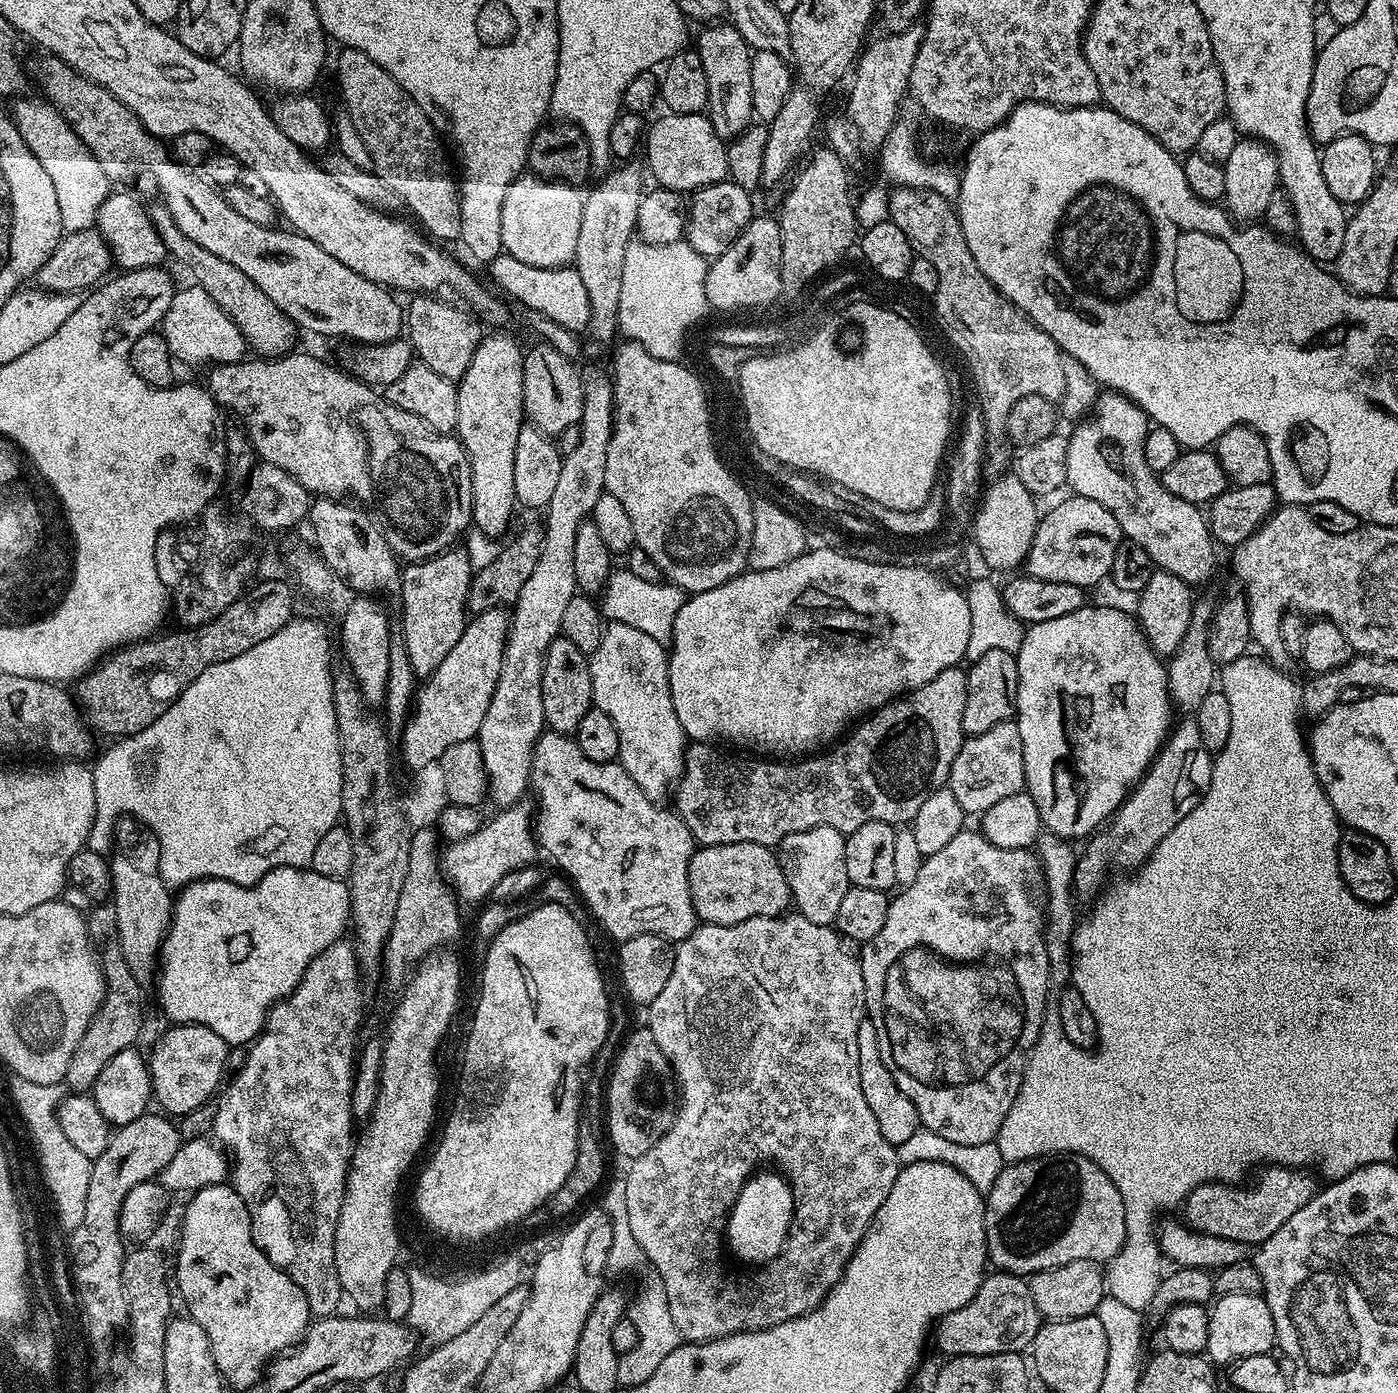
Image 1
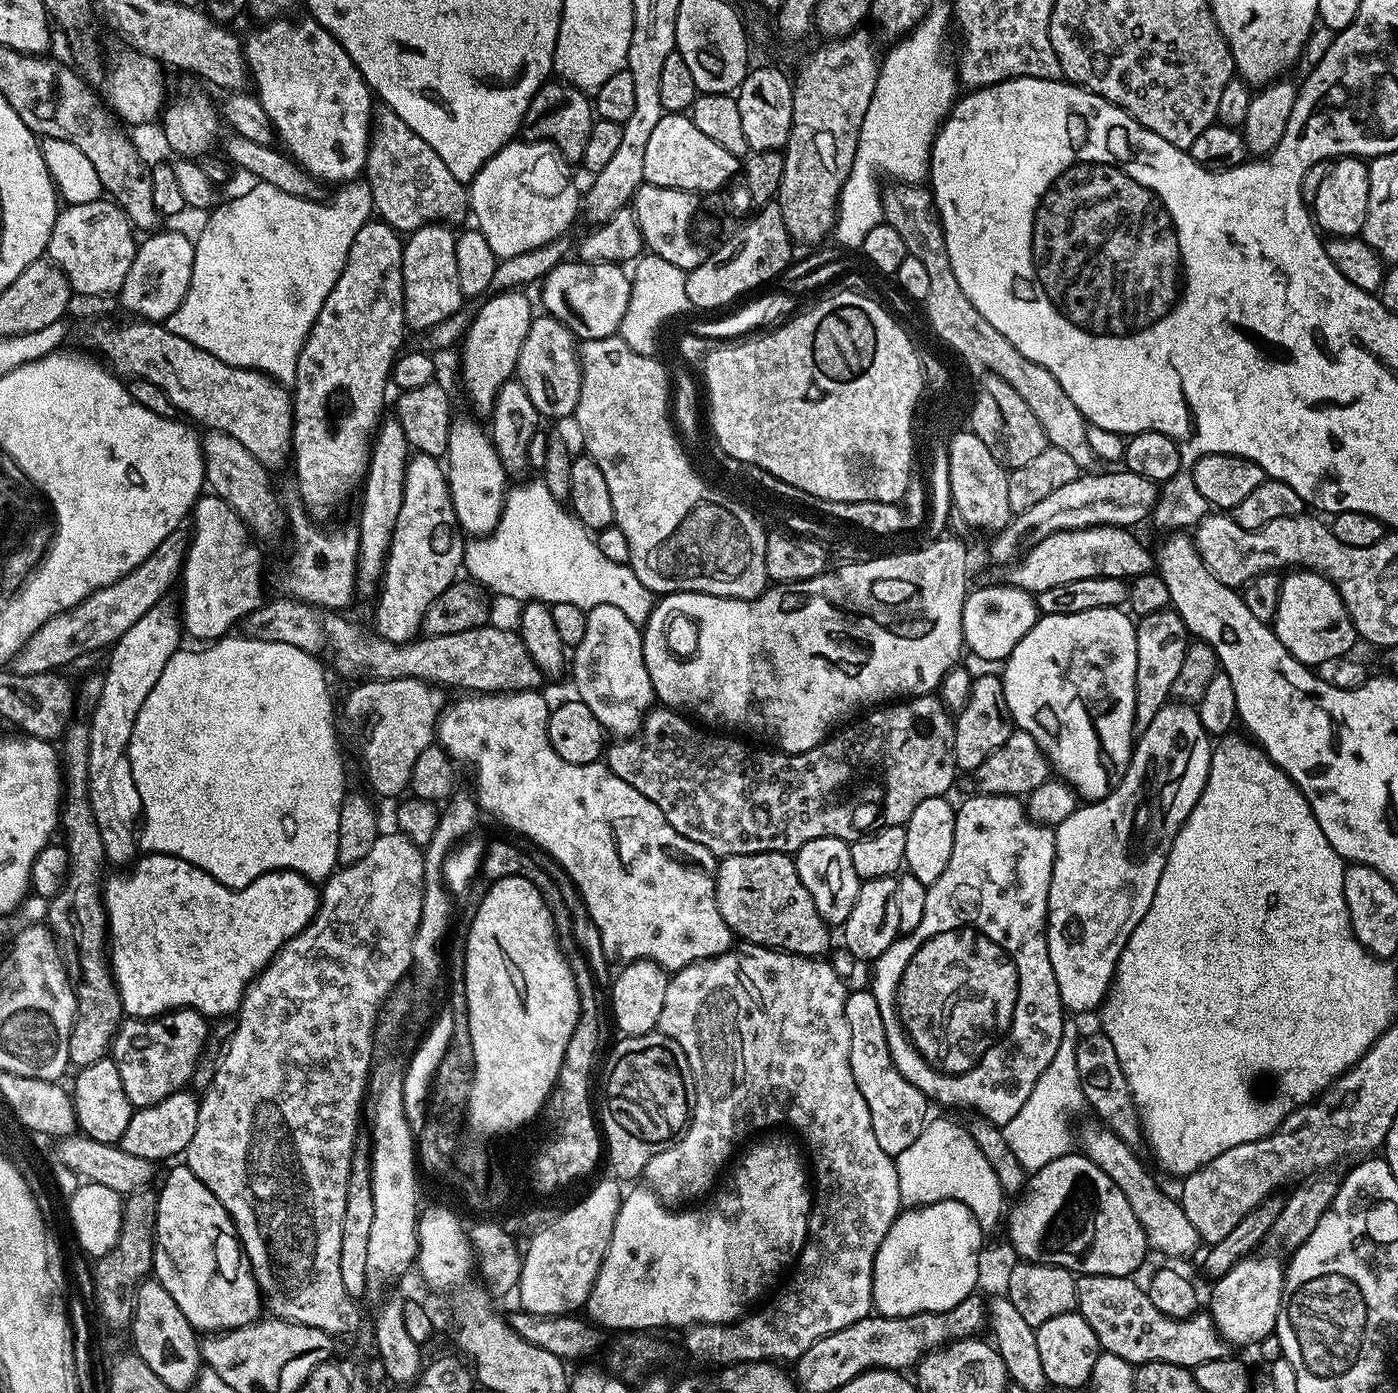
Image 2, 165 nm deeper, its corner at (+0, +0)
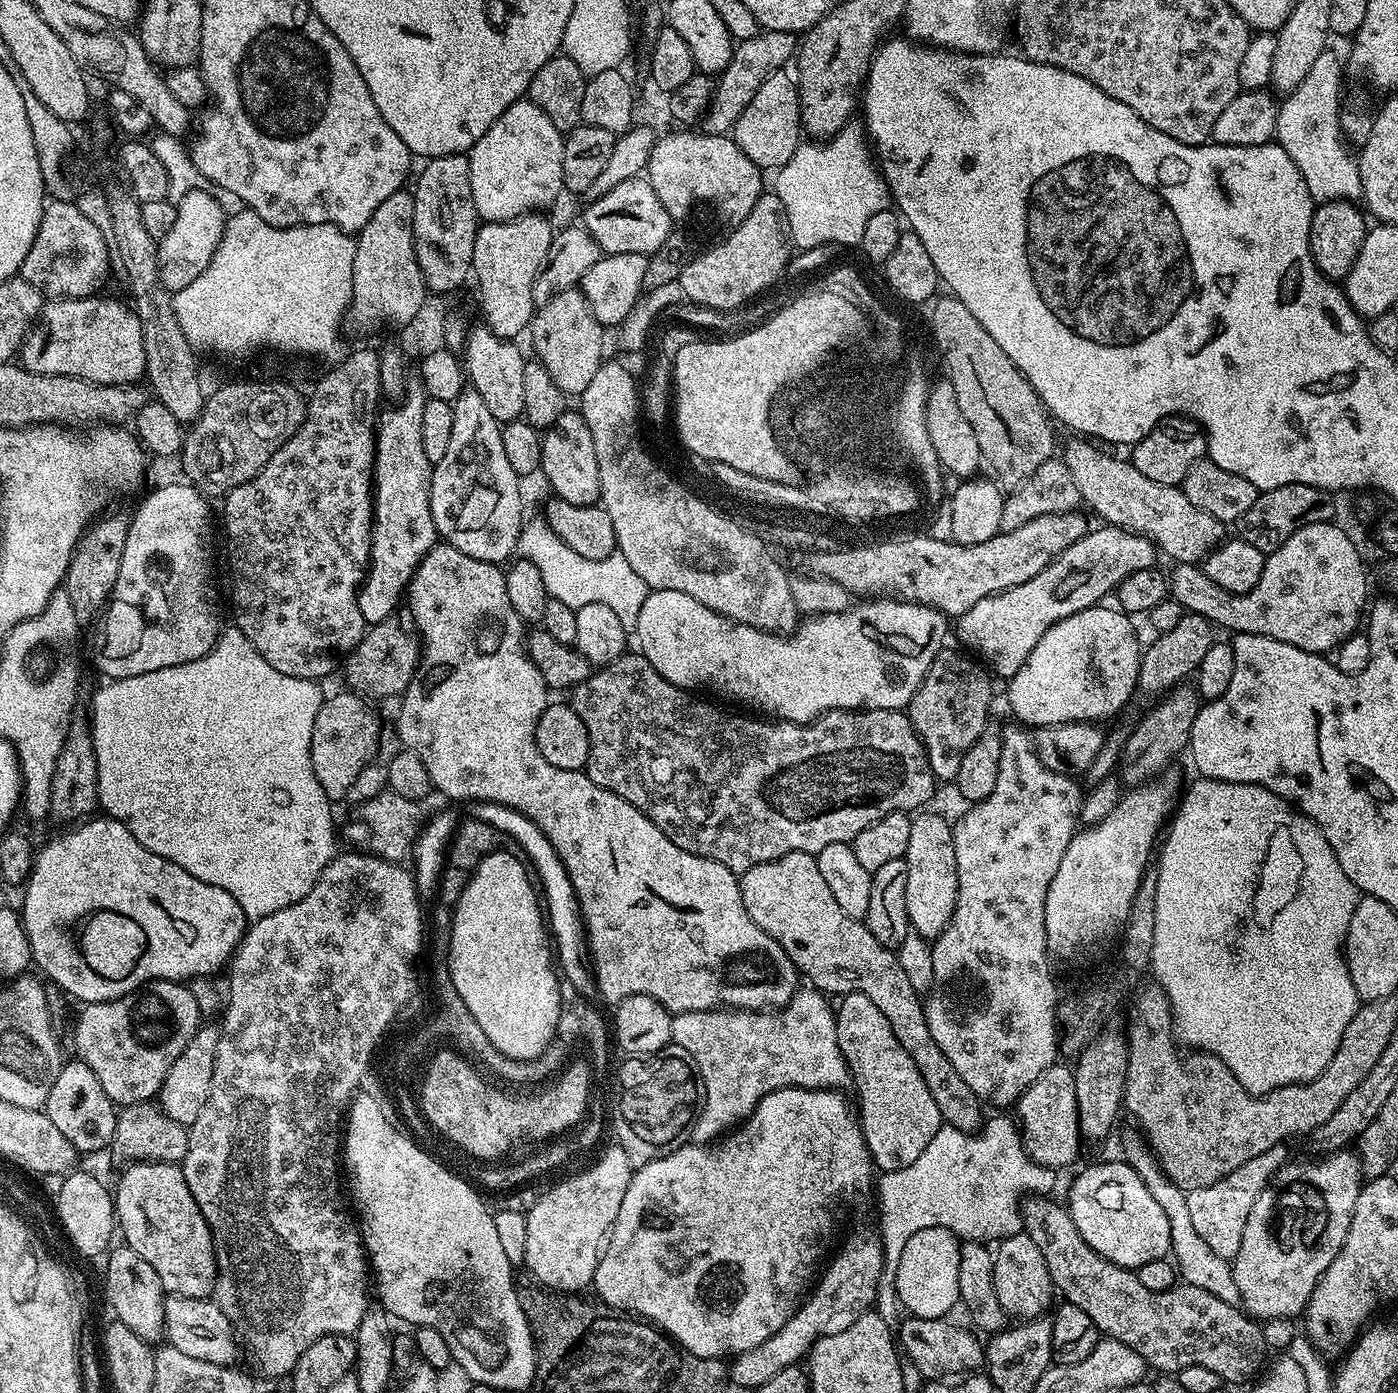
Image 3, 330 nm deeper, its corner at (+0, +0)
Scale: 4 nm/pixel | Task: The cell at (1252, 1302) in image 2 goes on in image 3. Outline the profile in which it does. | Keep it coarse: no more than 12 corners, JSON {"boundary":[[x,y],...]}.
{"boundary":[[1341,1150],[1273,1174],[1231,1261],[1243,1311],[1296,1318],[1362,1187]]}

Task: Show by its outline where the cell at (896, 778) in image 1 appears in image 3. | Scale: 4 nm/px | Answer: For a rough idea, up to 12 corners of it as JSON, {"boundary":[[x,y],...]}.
{"boundary":[[639,654],[588,777],[743,874],[936,792],[907,711],[735,716]]}

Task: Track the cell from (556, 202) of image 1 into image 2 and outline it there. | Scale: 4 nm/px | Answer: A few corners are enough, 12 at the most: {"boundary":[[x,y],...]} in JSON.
{"boundary":[[517,138],[478,170],[470,216],[500,260],[565,235],[573,165]]}

